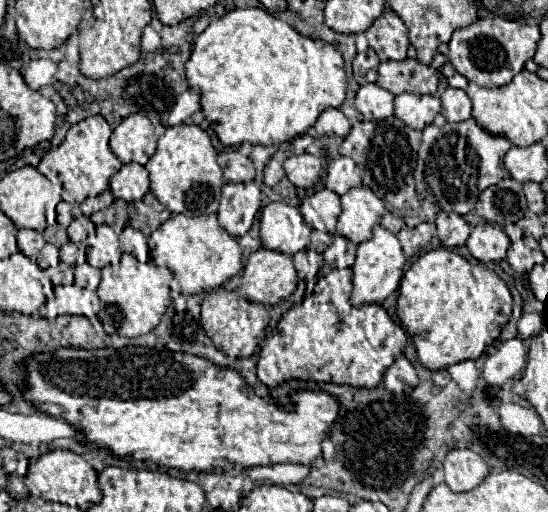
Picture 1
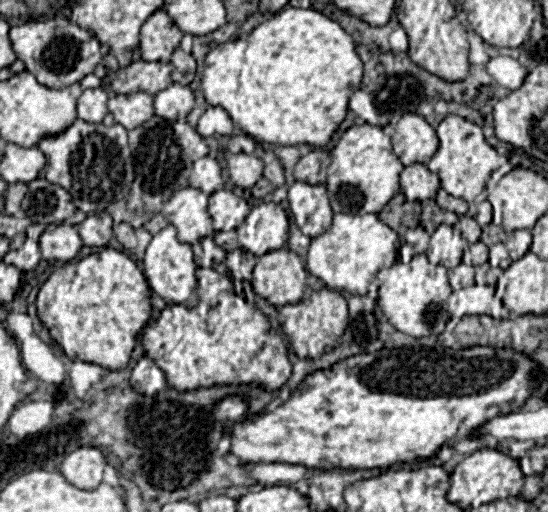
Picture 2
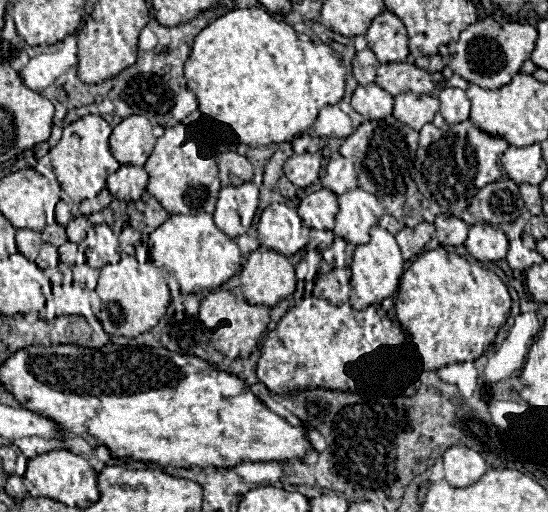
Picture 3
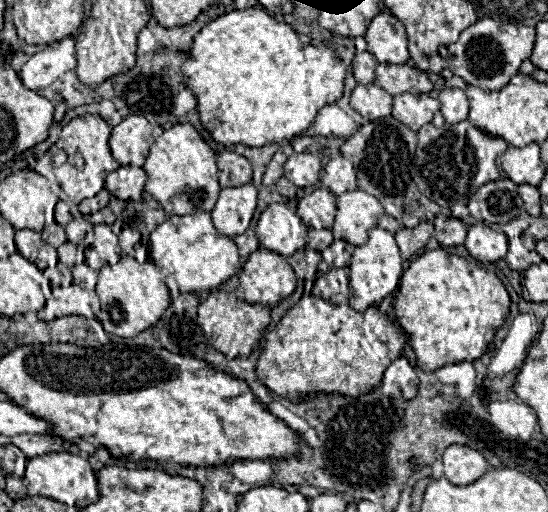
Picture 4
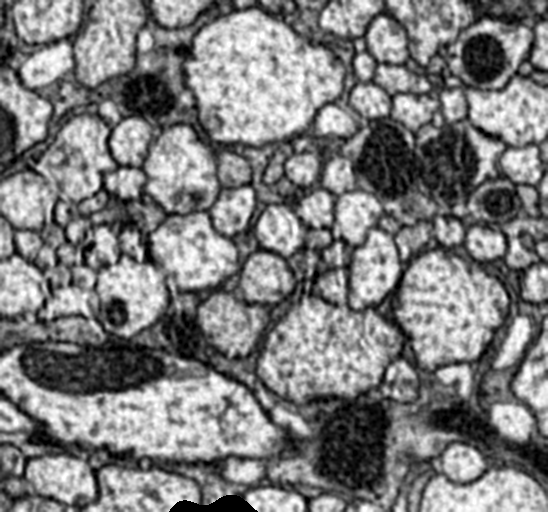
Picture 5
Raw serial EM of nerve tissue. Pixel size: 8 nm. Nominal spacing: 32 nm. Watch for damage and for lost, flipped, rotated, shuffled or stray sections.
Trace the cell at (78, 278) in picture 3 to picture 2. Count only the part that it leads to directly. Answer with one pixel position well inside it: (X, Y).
(462, 277)

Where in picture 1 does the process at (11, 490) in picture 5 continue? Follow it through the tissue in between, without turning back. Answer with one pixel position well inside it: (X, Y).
(17, 489)

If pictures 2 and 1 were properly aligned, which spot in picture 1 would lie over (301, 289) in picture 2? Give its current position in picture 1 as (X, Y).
(246, 289)

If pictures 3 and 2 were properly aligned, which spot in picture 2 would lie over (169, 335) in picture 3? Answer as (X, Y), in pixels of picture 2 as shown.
(378, 335)

